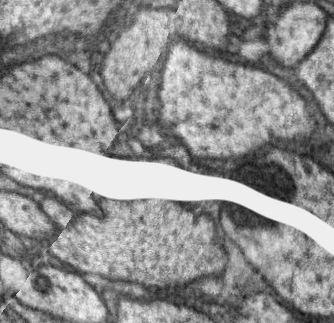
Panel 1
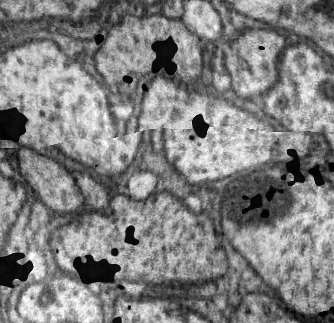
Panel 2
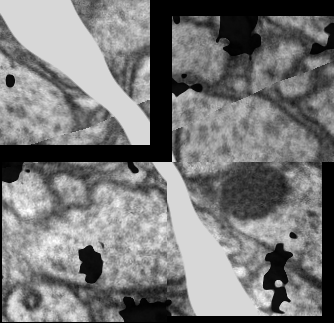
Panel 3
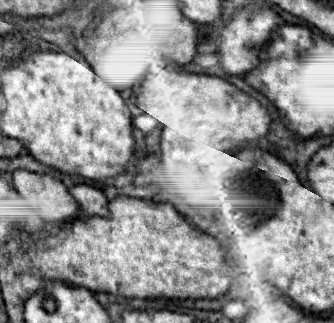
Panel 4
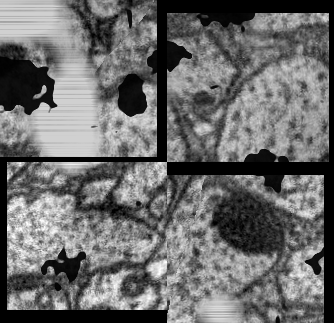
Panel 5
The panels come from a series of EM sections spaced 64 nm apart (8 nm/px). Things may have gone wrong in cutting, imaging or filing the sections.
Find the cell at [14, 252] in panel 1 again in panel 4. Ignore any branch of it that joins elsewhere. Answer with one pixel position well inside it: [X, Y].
[33, 224]

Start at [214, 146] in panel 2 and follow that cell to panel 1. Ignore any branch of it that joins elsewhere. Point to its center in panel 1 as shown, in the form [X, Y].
[223, 111]

